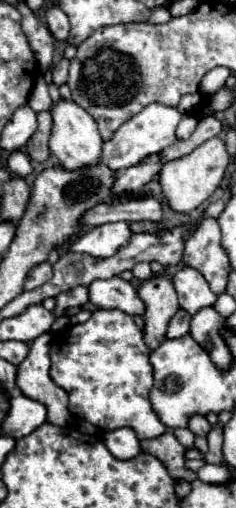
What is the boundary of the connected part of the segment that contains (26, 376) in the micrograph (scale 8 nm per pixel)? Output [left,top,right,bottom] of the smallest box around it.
[16,333,72,427]

